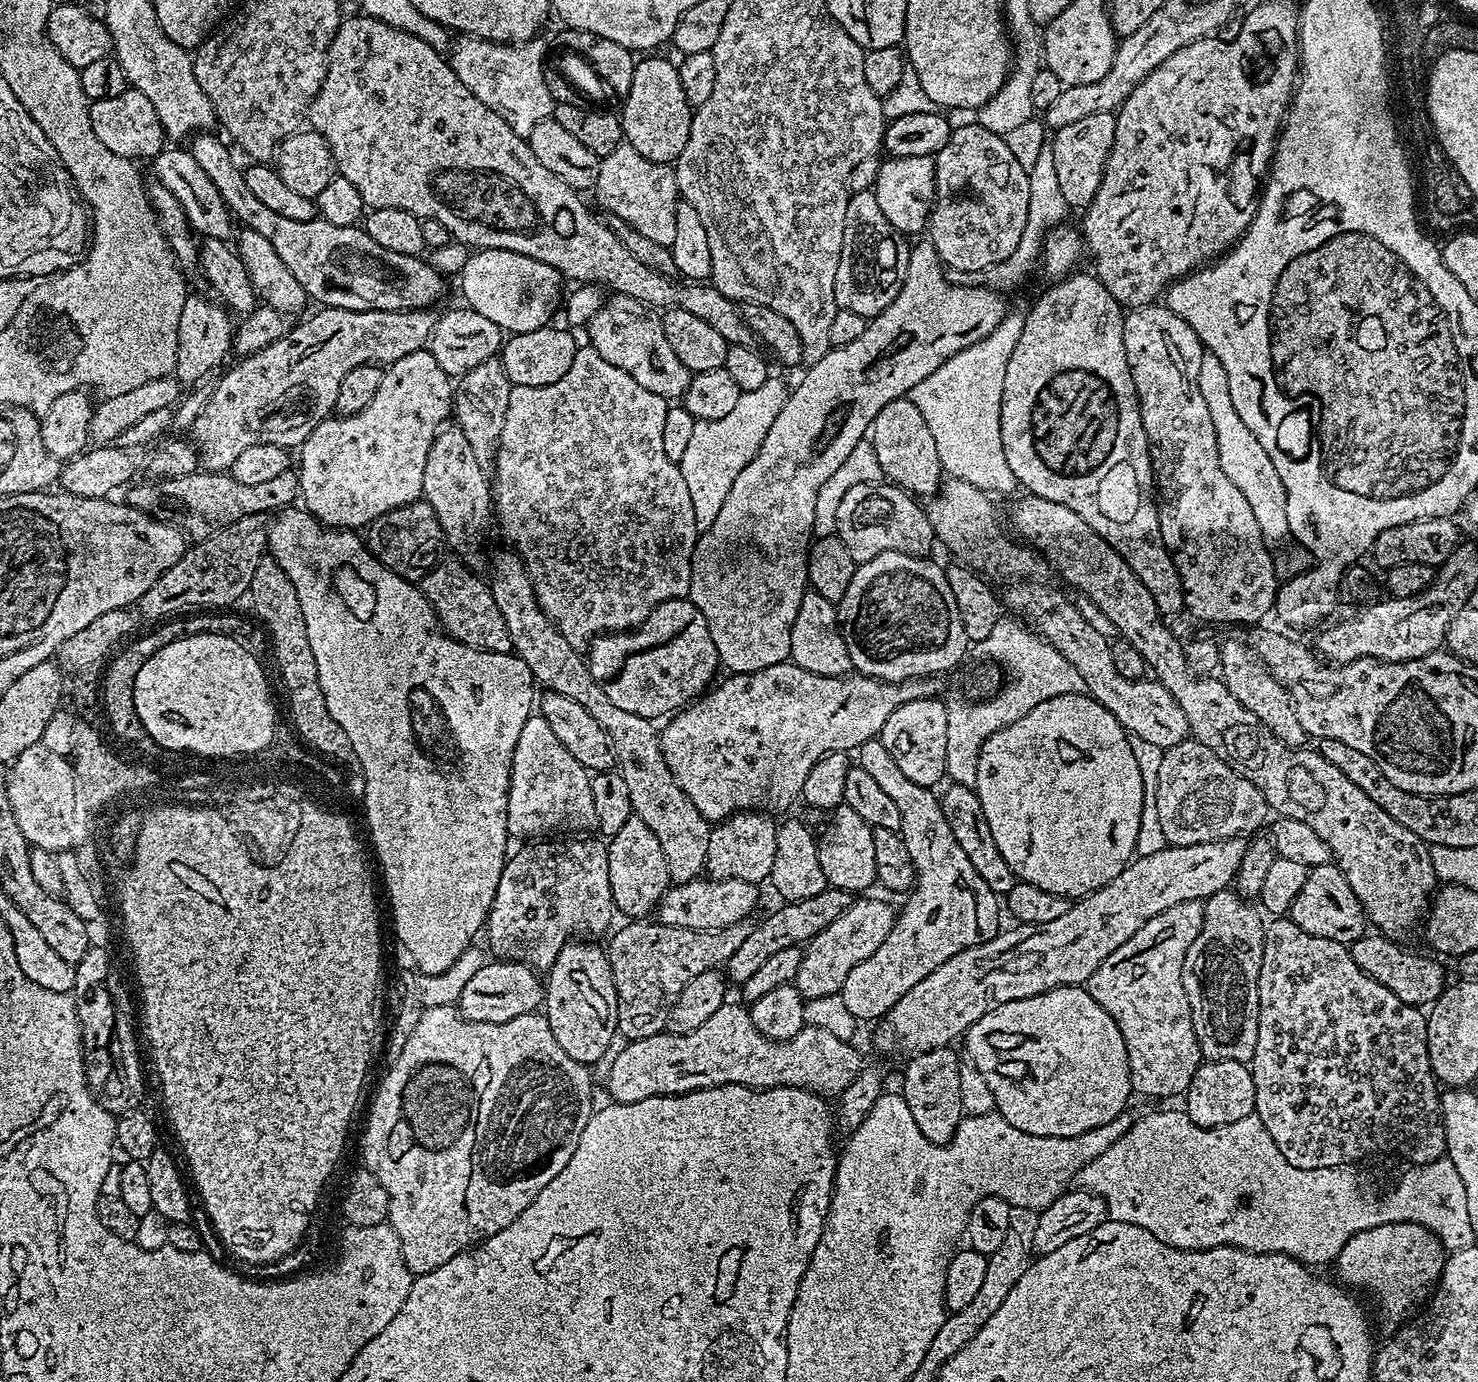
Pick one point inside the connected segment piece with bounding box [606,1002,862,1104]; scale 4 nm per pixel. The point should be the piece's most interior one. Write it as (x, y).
(727, 1049)

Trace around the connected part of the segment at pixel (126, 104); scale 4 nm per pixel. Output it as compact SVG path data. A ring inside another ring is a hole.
M130 86L114 98L91 101L88 113L90 126L94 126L94 134L98 134L102 146L106 146L106 150L114 150L114 154L122 158L133 162L139 161L139 156L154 158L166 147L164 126L158 110L154 108L154 102L150 102L150 98L146 98L146 94L142 94L137 88Z

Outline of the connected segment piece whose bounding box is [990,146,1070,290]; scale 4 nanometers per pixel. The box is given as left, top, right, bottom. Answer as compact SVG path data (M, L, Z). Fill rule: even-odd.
M1044 146L1044 149L1033 158L1032 164L1028 168L1028 181L1030 182L1030 210L1026 214L1026 230L1022 230L1022 242L995 268L991 269L991 283L997 289L1012 288L1015 284L1020 284L1032 272L1032 267L1037 267L1042 256L1044 241L1048 238L1048 233L1054 228L1061 227L1065 223L1064 215L1070 212L1066 198L1062 198L1062 189L1058 187L1058 177L1054 171L1054 154L1051 147Z

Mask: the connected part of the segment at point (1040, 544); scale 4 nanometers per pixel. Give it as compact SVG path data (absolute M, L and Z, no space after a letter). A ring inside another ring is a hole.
M1031 494L1021 497L1021 500L1012 504L1012 528L1017 532L1015 535L1031 545L1051 571L1053 568L1073 590L1090 598L1090 602L1094 602L1098 610L1102 610L1102 614L1106 614L1106 618L1110 618L1110 622L1118 626L1121 637L1128 640L1130 646L1138 650L1138 654L1142 654L1151 675L1162 686L1166 686L1178 706L1182 706L1191 739L1214 750L1214 754L1218 754L1218 758L1222 758L1226 766L1242 774L1242 778L1254 782L1254 786L1258 786L1258 790L1266 798L1269 809L1277 817L1304 820L1306 826L1310 826L1310 830L1314 830L1314 834L1318 834L1318 838L1326 842L1326 846L1332 851L1332 860L1342 870L1346 882L1350 882L1350 890L1354 890L1358 902L1364 907L1365 917L1370 921L1371 927L1372 924L1376 927L1373 929L1377 933L1389 938L1400 938L1403 932L1410 931L1419 920L1421 923L1428 915L1438 888L1429 845L1418 838L1418 834L1406 830L1406 826L1394 822L1394 818L1390 818L1390 814L1386 814L1386 810L1382 810L1378 802L1370 802L1370 798L1366 798L1366 794L1362 794L1362 790L1358 790L1358 786L1354 786L1354 782L1350 782L1350 778L1346 778L1342 770L1330 766L1330 762L1326 762L1319 751L1312 749L1311 752L1311 747L1308 746L1287 748L1282 741L1274 738L1274 734L1266 730L1266 726L1262 726L1258 718L1254 718L1254 714L1250 714L1250 710L1246 710L1246 706L1242 706L1242 702L1234 698L1234 694L1230 694L1223 679L1216 676L1194 676L1186 666L1183 643L1179 639L1176 641L1175 634L1164 625L1167 623L1154 602L1154 594L1150 594L1150 590L1142 586L1138 574L1134 574L1129 564L1089 524L1082 522L1082 518L1078 518L1078 514L1070 510L1070 506L1062 506L1062 502L1050 502L1050 498L1038 498Z

